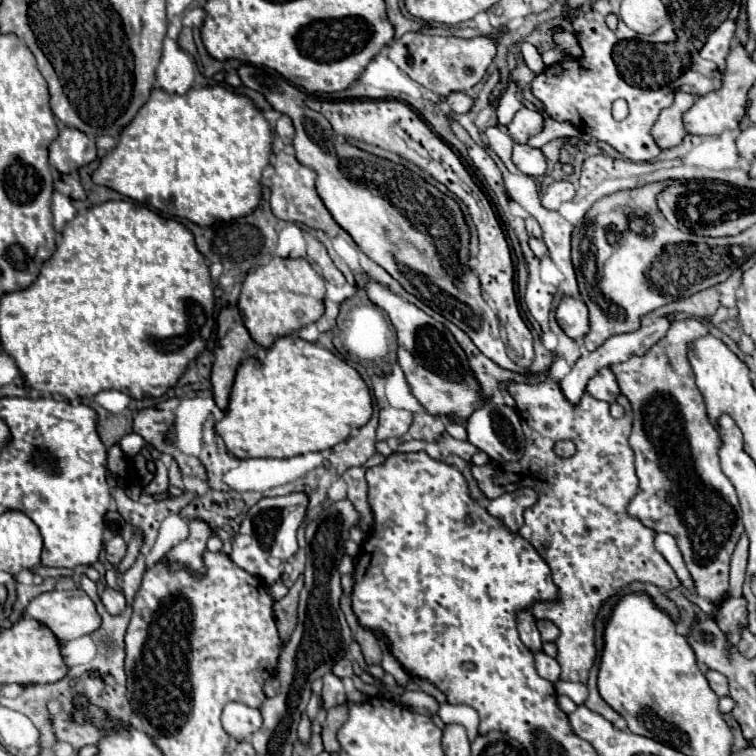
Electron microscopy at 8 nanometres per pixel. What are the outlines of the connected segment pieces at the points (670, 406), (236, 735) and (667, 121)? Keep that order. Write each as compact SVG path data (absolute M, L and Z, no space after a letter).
M698 319L672 321L668 337L652 345L646 355L630 357L626 363L610 365L610 369L634 411L628 443L634 451L640 487L628 505L628 513L646 527L670 533L676 539L696 593L718 605L728 593L730 557L744 525L740 523L734 485L720 467L718 449L722 441L706 417L704 397L694 383L688 361L688 345L706 333L708 327Z
M230 703L222 713L222 727L234 741L248 741L262 725L262 715L258 709L250 709L242 703Z
M678 91L678 93L674 93L674 103L660 113L660 119L656 121L656 125L652 129L654 139L658 141L660 149L670 149L686 137L686 129L682 125L682 115L692 107L694 99L696 99L694 95Z

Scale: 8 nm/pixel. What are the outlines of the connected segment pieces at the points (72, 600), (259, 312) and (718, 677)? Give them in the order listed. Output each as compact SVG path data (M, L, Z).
M82 589L42 593L34 601L30 601L30 605L26 609L26 615L32 617L32 619L38 619L46 627L50 627L60 641L70 641L70 639L78 639L82 635L88 635L88 633L96 631L102 623L94 601Z
M272 257L268 265L262 265L254 273L246 275L238 309L252 339L260 347L268 349L278 337L292 335L298 329L318 321L324 313L324 293L326 285L322 277L314 273L312 265L306 259L290 261Z
M710 671L710 673L706 673L706 679L708 679L712 691L714 691L718 697L728 695L728 681L726 681L726 677L724 677L722 673L718 673L718 671Z

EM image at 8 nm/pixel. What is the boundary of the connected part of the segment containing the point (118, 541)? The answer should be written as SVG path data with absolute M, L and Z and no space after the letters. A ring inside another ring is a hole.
M114 535L108 543L106 543L106 559L110 561L110 563L120 563L122 561L122 557L126 555L126 541L120 537L120 535Z

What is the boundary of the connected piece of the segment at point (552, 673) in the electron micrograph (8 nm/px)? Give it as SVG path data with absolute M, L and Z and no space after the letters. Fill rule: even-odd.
M544 651L538 653L538 657L534 657L534 659L536 659L536 671L542 679L546 679L550 683L560 681L560 665L556 659L548 657Z

